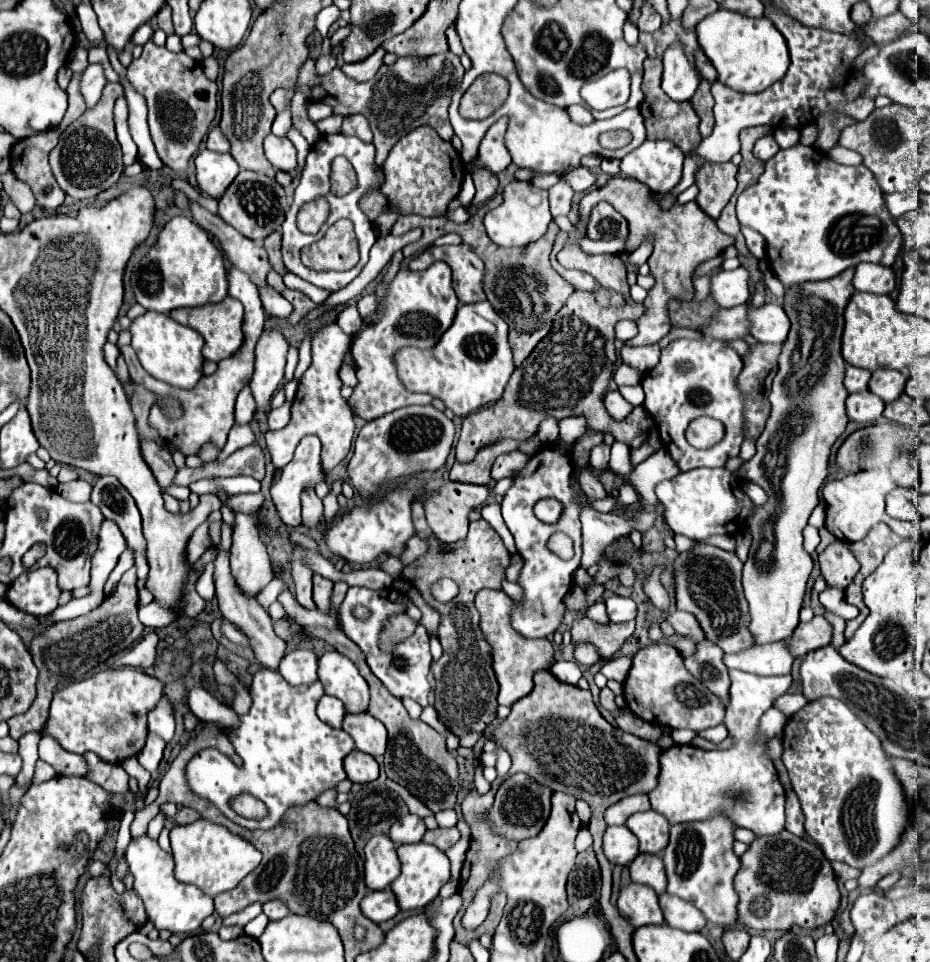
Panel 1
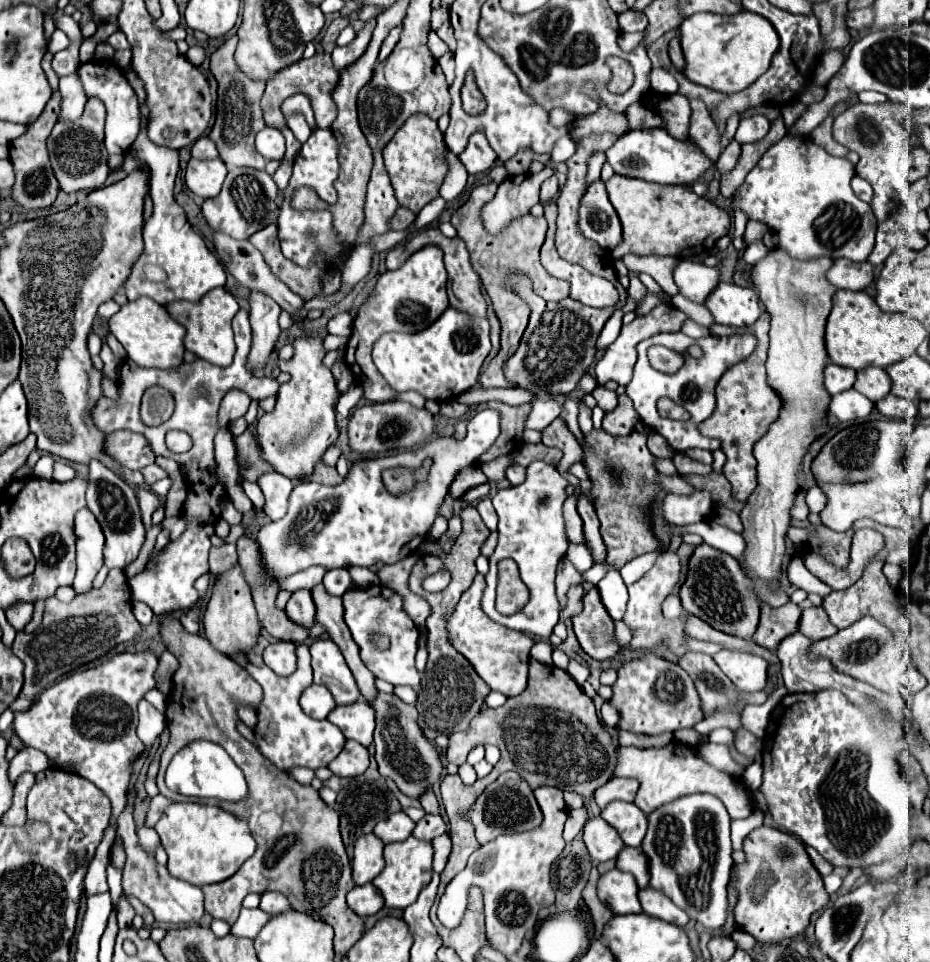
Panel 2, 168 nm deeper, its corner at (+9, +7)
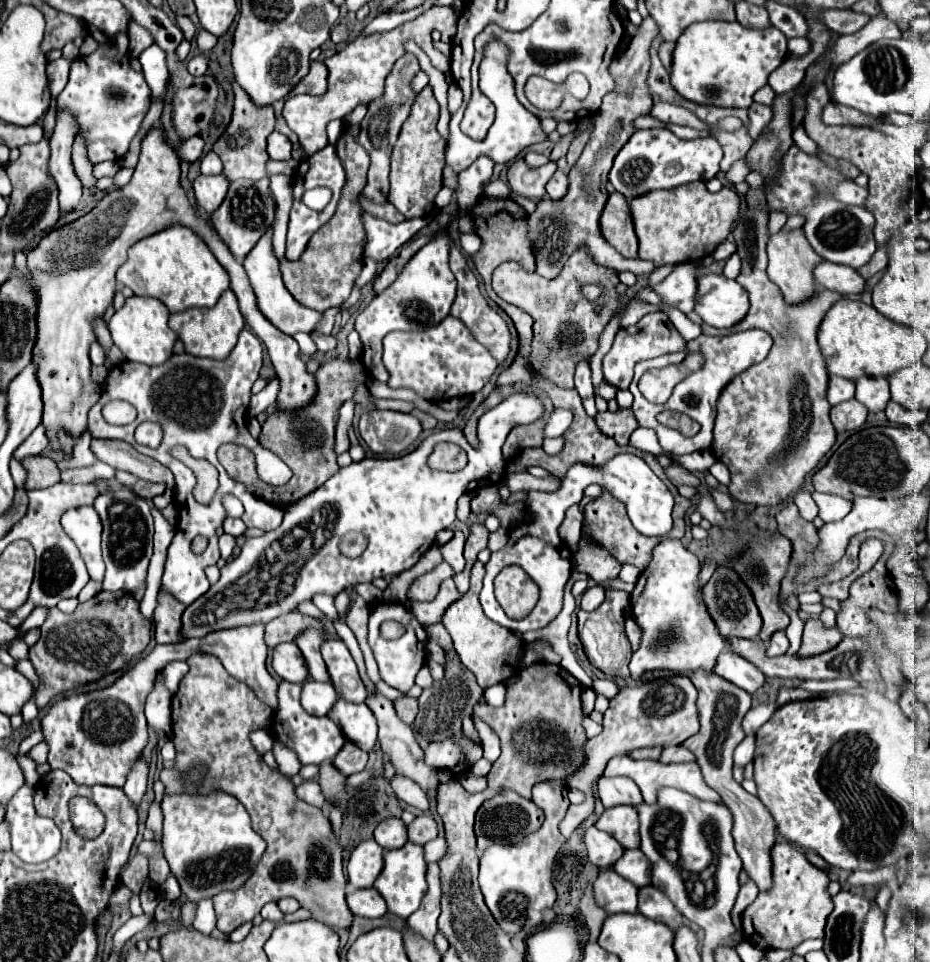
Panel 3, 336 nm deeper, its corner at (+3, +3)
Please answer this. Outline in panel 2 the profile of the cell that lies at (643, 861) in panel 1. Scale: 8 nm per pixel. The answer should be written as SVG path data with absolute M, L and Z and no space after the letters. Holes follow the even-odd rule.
M623 848L617 856L617 868L629 872L637 878L639 888L649 886L649 872L647 872L647 856L643 856L641 848Z

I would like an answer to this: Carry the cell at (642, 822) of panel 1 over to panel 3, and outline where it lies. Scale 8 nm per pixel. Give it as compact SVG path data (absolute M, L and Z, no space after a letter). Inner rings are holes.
M633 806L607 808L595 828L611 834L623 848L639 848L639 816Z

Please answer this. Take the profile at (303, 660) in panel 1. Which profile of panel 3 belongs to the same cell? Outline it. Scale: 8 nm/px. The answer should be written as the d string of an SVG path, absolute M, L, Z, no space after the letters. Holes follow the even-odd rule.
M295 642L279 644L273 648L273 670L289 682L305 682L309 676L305 658Z

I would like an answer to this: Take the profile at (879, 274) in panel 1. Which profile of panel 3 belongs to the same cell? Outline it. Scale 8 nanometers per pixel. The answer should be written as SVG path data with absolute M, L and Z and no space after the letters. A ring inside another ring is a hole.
M819 262L817 268L813 268L815 284L819 288L835 290L839 294L861 294L865 288L865 280L857 274L857 270L849 266Z

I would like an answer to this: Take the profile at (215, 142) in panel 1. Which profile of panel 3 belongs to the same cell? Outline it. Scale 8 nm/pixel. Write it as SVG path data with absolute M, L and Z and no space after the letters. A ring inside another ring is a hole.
M209 152L207 156L201 158L201 174L205 174L205 176L221 174L221 170L223 170L223 164L215 152Z

